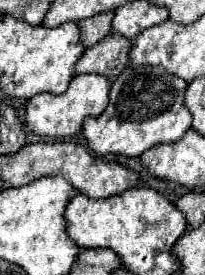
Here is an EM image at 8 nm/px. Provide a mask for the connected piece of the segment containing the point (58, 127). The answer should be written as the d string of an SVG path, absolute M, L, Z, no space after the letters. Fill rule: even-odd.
M77 75L71 81L71 87L63 95L53 95L53 93L39 93L35 95L25 109L25 125L29 131L37 135L47 135L47 137L71 137L77 135L83 129L83 119L85 117L97 117L105 111L109 103L109 89L111 81L101 75Z

